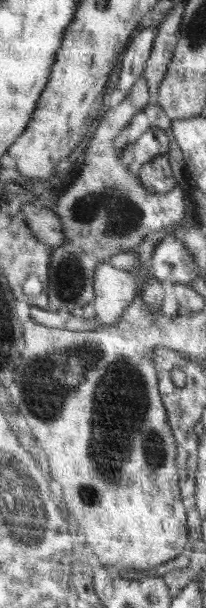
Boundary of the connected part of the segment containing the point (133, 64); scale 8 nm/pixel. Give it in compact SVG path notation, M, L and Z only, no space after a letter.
M150 26L142 28L130 41L130 46L123 53L122 71L116 90L120 90L124 97L133 90L133 86L144 76L145 66L149 55L152 54L156 28Z

